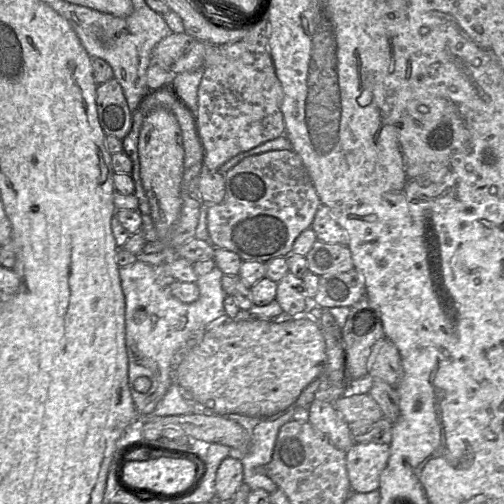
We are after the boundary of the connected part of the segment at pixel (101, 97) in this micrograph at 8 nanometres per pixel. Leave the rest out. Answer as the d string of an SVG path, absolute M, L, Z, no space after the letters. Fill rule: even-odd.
M114 77L97 85L96 104L99 121L106 136L123 140L132 129L133 113L121 85Z

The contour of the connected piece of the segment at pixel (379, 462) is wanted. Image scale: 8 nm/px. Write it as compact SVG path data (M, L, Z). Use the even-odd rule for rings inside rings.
M355 443L346 452L346 465L352 492L378 490L380 477L390 457L390 444Z

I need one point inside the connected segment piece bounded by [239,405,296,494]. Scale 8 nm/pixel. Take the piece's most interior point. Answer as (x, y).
(263, 437)

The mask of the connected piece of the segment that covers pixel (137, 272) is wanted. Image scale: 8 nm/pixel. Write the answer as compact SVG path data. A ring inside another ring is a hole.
M137 260L130 266L120 267L119 274L125 296L125 342L128 357L129 390L135 409L141 418L148 418L153 414L156 406L173 384L174 365L175 361L180 357L181 349L198 333L203 332L207 326L222 320L267 320L275 318L283 312L279 303L274 299L267 306L254 305L248 311L240 310L238 315L233 319L227 318L224 311L224 300L227 295L222 288L224 274L218 267L215 267L208 274L198 278L196 284L200 291L199 298L189 304L183 303L175 298L167 289L167 281L162 280L159 277L158 270L149 264ZM139 377L149 378L151 381L151 386L145 393L139 393L133 390L133 382Z

